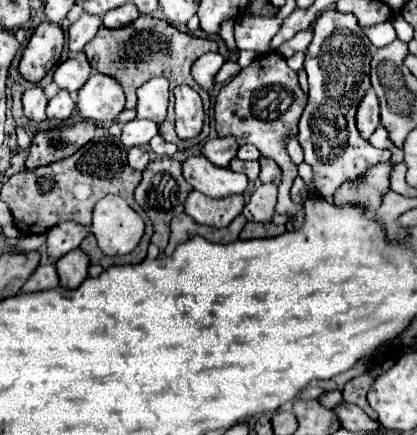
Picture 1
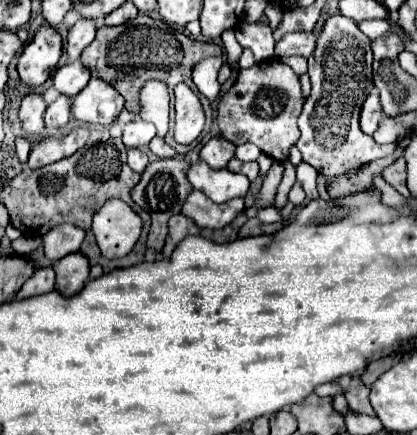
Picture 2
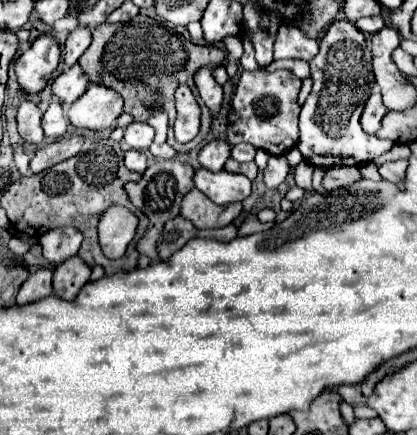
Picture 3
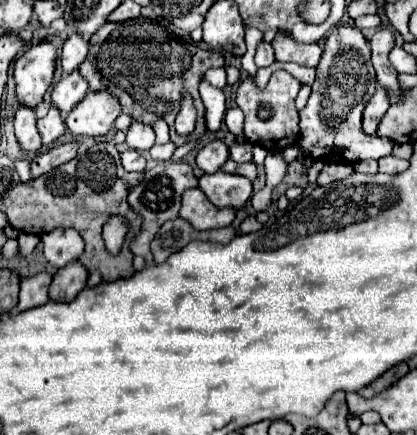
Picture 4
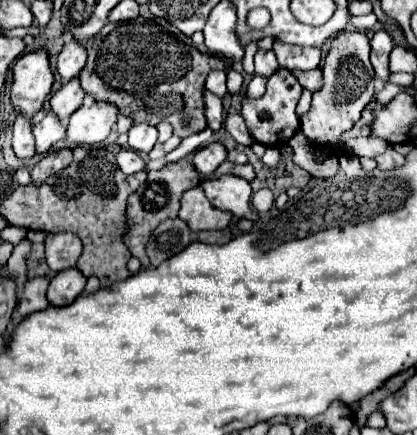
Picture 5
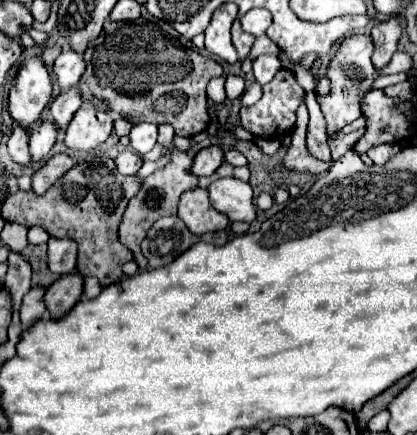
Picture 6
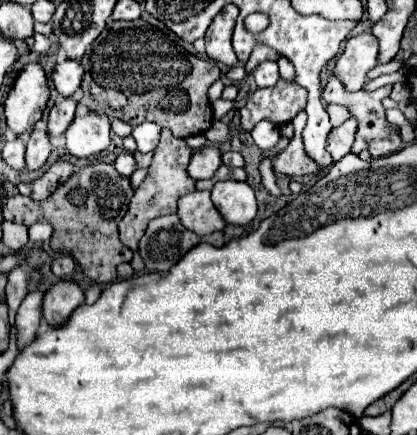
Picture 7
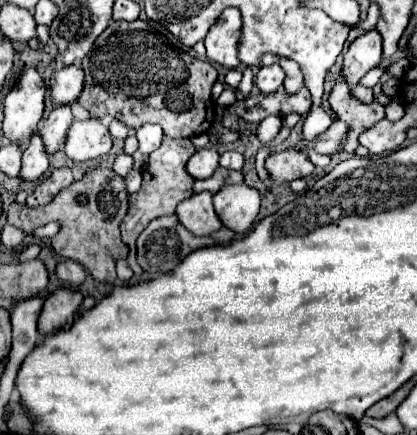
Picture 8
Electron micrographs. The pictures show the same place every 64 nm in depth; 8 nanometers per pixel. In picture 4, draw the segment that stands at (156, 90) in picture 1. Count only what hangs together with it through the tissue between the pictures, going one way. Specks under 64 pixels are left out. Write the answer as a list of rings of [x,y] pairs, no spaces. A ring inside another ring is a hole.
[[[160,118],[152,124],[152,128],[154,129],[155,135],[156,135],[156,144],[159,143],[159,141],[169,141],[169,127],[168,124],[164,121],[164,119]]]

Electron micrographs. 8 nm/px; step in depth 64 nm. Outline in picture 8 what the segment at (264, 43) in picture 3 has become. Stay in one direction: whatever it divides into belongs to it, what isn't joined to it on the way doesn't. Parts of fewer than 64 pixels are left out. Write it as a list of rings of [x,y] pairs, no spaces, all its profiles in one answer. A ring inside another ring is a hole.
[[[278,64],[260,66],[260,70],[256,74],[256,86],[262,92],[274,92],[276,88],[282,86],[282,80],[284,80],[284,72],[282,72],[282,68]]]

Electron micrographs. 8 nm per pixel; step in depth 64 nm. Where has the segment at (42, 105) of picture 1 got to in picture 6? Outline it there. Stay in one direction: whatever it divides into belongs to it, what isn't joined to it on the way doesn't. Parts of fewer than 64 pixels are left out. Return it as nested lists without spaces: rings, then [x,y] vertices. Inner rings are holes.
[[[18,124],[14,126],[14,132],[8,140],[8,152],[10,152],[12,160],[18,164],[28,164],[32,160],[32,156],[28,152],[28,130],[26,128],[20,128]]]

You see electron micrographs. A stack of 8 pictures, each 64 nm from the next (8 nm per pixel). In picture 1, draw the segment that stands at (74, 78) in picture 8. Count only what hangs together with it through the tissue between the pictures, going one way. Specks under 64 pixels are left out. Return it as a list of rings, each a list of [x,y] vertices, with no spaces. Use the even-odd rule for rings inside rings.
[[[82,12],[82,16],[68,30],[70,52],[76,54],[76,52],[84,50],[84,46],[96,36],[100,26],[102,26],[102,18],[100,16],[92,16],[88,12]]]

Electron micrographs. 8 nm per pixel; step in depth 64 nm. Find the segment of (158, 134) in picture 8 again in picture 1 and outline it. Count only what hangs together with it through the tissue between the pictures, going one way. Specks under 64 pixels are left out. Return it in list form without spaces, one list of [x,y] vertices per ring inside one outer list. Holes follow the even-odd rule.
[[[134,118],[132,122],[124,124],[122,128],[122,144],[132,146],[148,146],[148,142],[158,134],[158,126],[152,120]]]

